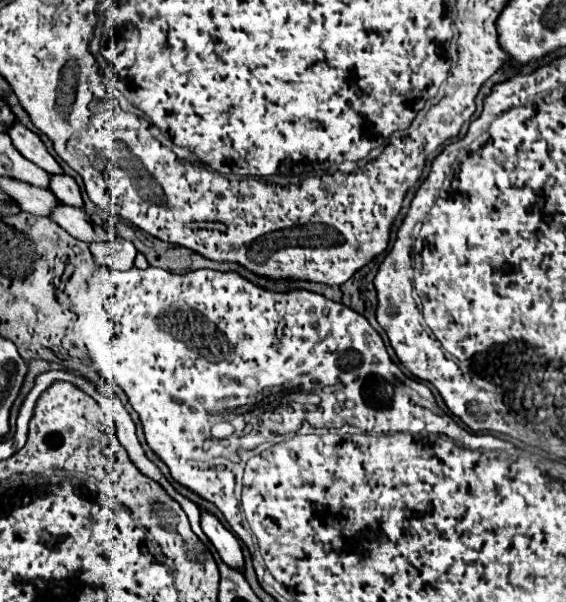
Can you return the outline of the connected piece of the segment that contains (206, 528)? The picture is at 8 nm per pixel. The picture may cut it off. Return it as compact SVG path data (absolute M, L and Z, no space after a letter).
M200 507L200 523L202 523L202 531L212 541L212 545L220 553L222 561L226 565L230 565L232 569L242 571L244 569L244 557L242 557L242 549L240 549L238 539L218 521L218 517L214 513L210 513L204 507Z

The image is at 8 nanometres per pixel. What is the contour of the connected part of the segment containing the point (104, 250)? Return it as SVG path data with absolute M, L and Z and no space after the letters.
M118 235L110 243L96 243L96 241L90 243L90 251L98 265L108 265L110 269L120 271L120 269L130 269L134 265L136 247Z

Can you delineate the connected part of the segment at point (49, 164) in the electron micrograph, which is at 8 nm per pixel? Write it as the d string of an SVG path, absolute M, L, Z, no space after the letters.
M14 121L14 125L8 129L8 135L14 143L14 147L32 163L36 163L40 169L48 171L48 173L62 173L60 165L54 161L54 157L46 151L44 143L40 141L40 137L30 131L28 127L24 127L20 121Z

